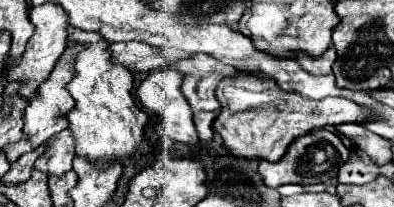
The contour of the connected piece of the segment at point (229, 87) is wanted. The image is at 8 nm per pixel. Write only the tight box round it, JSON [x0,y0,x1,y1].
[213,74,373,162]

